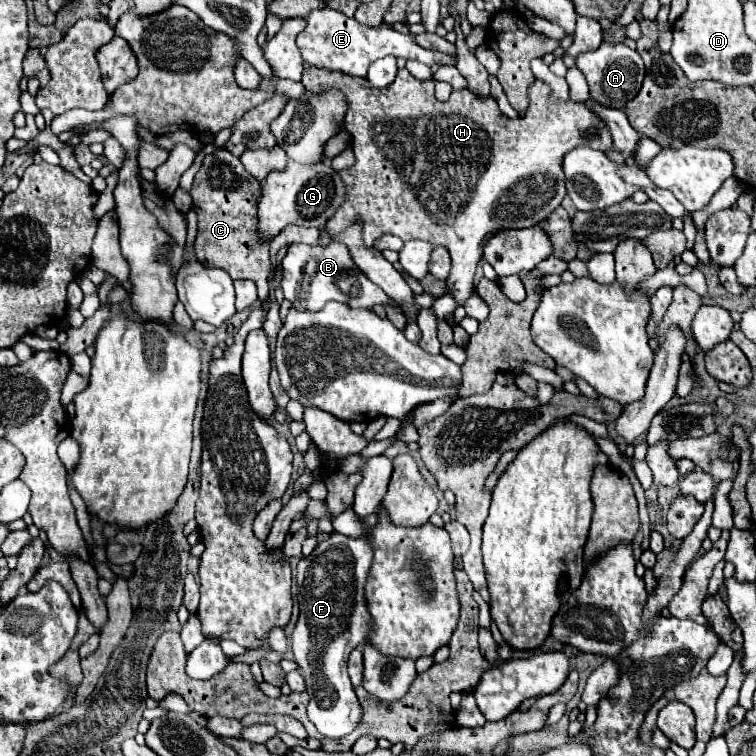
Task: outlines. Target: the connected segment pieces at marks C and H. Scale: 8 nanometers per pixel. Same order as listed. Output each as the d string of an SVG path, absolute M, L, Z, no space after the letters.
M219 149L205 155L201 169L193 181L193 207L197 213L197 239L195 253L205 267L225 269L233 281L251 279L257 283L258 298L267 302L269 287L267 277L271 271L269 243L255 241L255 215L261 197L261 183L255 183L243 169L241 161L229 151Z
M303 63L301 83L305 89L313 91L341 89L349 103L345 129L353 137L357 161L353 167L339 171L347 195L343 205L325 225L327 231L341 233L355 217L361 217L363 239L369 247L385 233L403 241L421 239L431 245L443 245L451 255L447 289L457 307L473 295L473 275L483 257L483 243L487 243L495 231L533 227L561 205L567 193L563 157L579 145L587 145L603 153L609 153L613 147L609 127L597 113L593 113L585 103L551 101L549 85L539 79L531 83L529 107L517 119L505 117L493 97L479 97L469 89L453 91L451 97L441 103L433 95L433 79L415 79L407 69L399 69L397 79L389 87L375 89L365 77L353 77L341 71L327 71Z

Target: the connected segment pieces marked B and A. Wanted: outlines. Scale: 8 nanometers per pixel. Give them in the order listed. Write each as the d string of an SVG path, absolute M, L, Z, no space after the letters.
M331 243L327 247L319 247L319 245L291 245L285 259L281 261L281 269L283 269L283 279L281 279L281 289L285 299L291 301L291 305L295 309L301 311L319 311L325 307L327 301L339 301L345 303L351 309L367 309L373 311L375 305L391 305L391 307L399 307L399 303L395 303L391 297L387 297L375 283L371 283L361 271L359 267L355 267L347 247L343 247L341 243Z
M601 43L597 51L577 55L577 69L587 77L591 99L603 107L613 107L613 109L623 109L625 103L639 93L645 77L641 55L635 49L629 49L621 43Z

